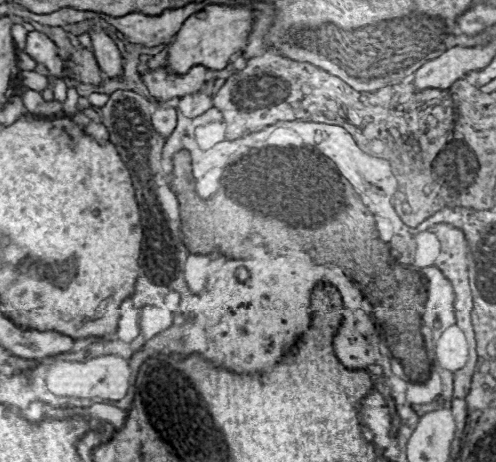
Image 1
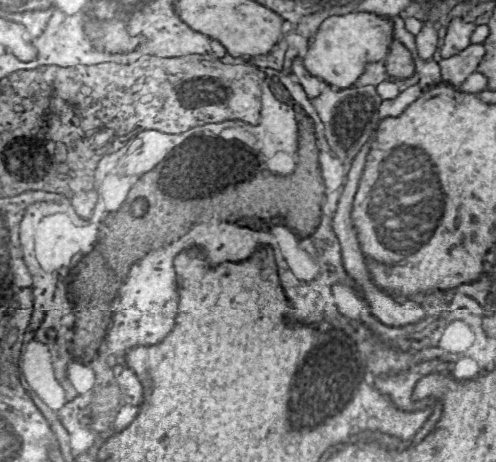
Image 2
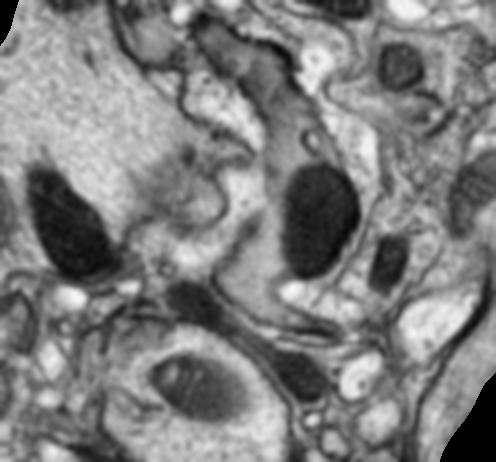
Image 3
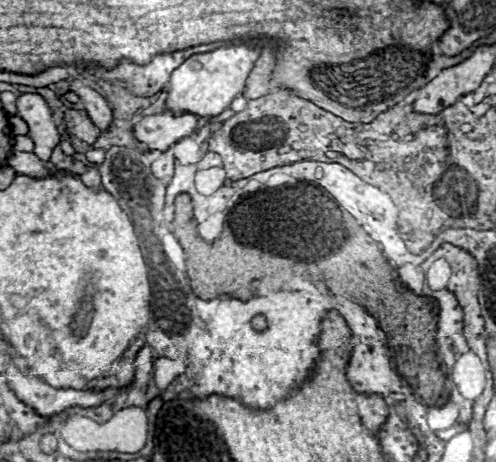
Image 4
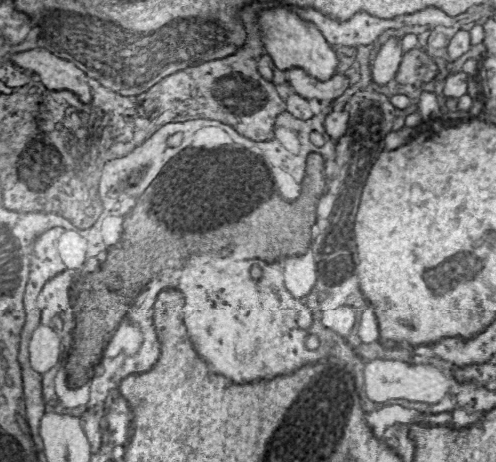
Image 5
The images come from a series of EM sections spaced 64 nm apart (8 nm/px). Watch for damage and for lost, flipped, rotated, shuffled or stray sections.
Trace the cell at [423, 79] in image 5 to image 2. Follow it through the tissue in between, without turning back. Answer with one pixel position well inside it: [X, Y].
[400, 63]

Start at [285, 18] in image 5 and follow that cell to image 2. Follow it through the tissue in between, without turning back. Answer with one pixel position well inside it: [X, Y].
[247, 29]

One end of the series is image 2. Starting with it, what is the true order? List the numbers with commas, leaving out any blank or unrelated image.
2, 3, 4, 1, 5

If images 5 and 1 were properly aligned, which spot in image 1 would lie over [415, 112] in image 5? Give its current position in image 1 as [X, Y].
[80, 112]

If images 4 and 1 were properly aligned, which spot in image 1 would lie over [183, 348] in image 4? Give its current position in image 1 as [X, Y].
[170, 298]

